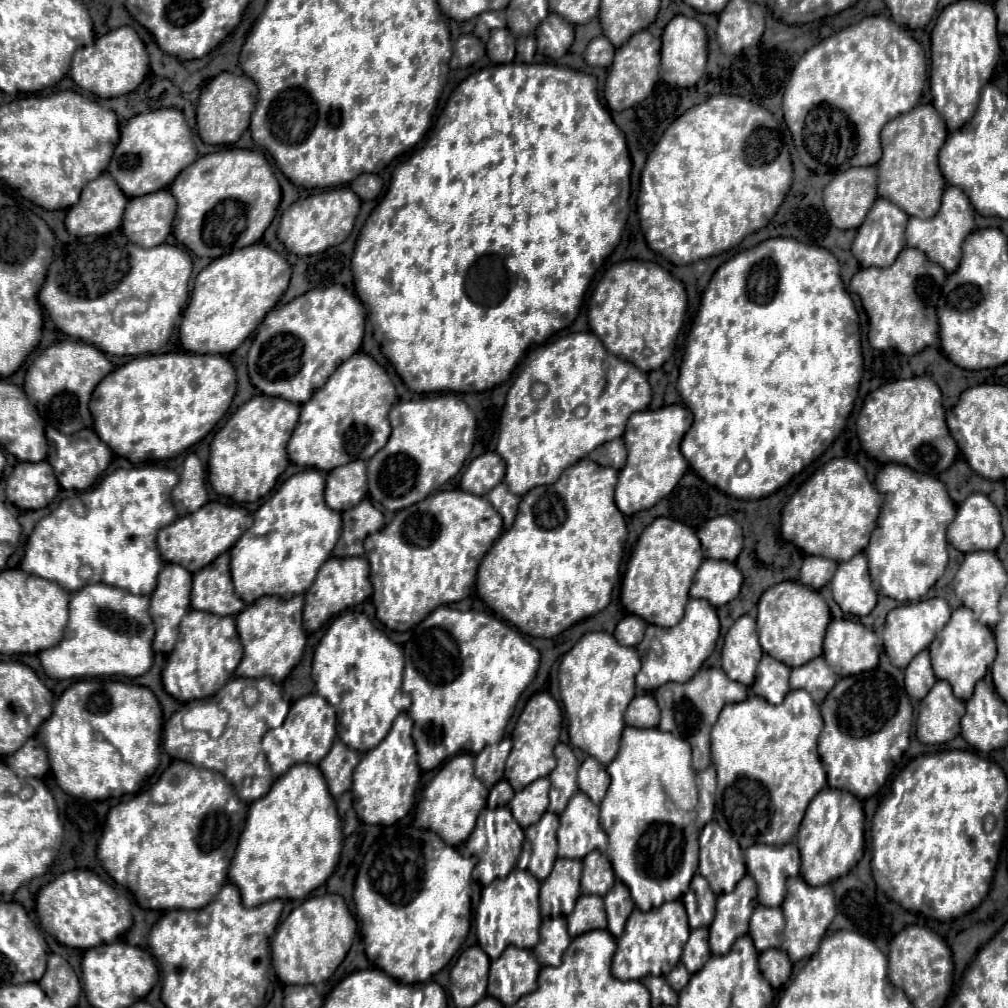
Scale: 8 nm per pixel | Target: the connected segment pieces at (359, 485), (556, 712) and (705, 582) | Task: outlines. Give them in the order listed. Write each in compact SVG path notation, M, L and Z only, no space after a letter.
M353 460L327 474L325 502L333 510L349 510L367 496L367 470L363 460Z
M539 692L533 695L526 703L525 710L521 712L515 728L511 734L513 750L509 754L509 760L505 767L505 780L513 786L513 788L523 788L527 784L531 784L537 778L549 776L549 772L555 768L555 756L553 756L553 748L559 742L559 734L561 734L561 708L555 702L555 698L547 692Z
M703 560L691 586L691 598L705 598L715 608L731 602L741 588L743 576L733 562Z

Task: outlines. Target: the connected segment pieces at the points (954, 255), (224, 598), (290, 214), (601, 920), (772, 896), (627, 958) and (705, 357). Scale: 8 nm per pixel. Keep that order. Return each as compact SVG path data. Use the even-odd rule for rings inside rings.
M947 186L945 188L945 194L943 194L941 210L933 218L929 218L929 220L909 218L909 224L907 224L907 246L919 248L921 252L925 252L927 260L943 266L951 274L959 266L961 244L963 244L963 240L973 230L975 230L975 218L973 218L971 204L969 204L967 196L965 196L965 192L961 188Z
M229 554L217 556L207 568L193 574L191 608L217 616L231 616L243 610L243 600L233 592Z
M335 188L305 200L297 200L283 212L281 224L277 230L277 238L285 244L285 248L297 256L311 256L325 252L329 246L341 244L353 230L355 218L359 214L361 200L351 192L351 188Z
M579 896L575 910L567 918L567 922L569 922L571 938L591 932L591 930L605 930L607 918L605 918L603 898L601 896Z
M755 844L747 848L745 864L757 882L759 902L763 906L781 906L787 878L800 872L800 852L795 844Z
M665 902L651 912L633 910L625 932L617 938L617 952L613 956L613 976L619 980L641 980L643 976L667 976L671 968L679 962L681 950L689 938L689 924L683 902Z
M769 238L753 248L739 252L731 260L727 260L719 270L713 274L707 290L703 292L699 312L693 322L693 340L691 332L687 336L687 348L683 354L677 390L681 394L685 406L693 412L693 426L685 434L681 452L687 458L690 468L695 470L703 480L707 480L711 486L719 488L721 492L741 498L741 500L759 500L781 486L785 486L795 474L799 474L805 466L809 466L813 460L817 460L841 434L845 428L845 422L853 410L857 392L859 392L859 380L863 370L863 356L861 353L860 331L858 326L858 315L851 296L847 294L843 280L839 276L839 262L837 258L813 244L803 244L795 238ZM741 460L749 462L749 468L745 474L737 474L737 466Z

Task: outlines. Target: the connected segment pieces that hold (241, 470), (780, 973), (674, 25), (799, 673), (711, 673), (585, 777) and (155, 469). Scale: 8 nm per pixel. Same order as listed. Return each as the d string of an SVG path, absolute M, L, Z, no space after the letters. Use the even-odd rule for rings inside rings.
M257 394L245 402L215 434L209 456L209 482L213 490L233 502L255 502L269 494L279 474L289 466L287 442L299 420L299 404Z
M769 948L767 952L759 954L759 968L773 988L781 988L791 976L793 964L791 964L787 952L783 952L779 948Z
M675 16L663 30L661 46L661 78L673 86L695 86L707 64L707 34L699 20Z
M823 656L799 668L791 668L791 680L789 680L791 690L807 690L815 700L815 704L821 704L825 700L827 692L835 686L835 682L837 682L837 676L835 672L831 672Z
M711 668L711 670L701 670L697 676L693 676L687 684L663 684L653 692L659 710L661 710L661 722L659 730L671 732L683 740L687 740L693 748L693 766L695 770L703 770L711 764L711 752L709 752L709 734L703 732L703 700L705 704L715 706L721 710L729 702L739 702L747 696L747 690L741 690L741 684L729 680L723 670ZM731 688L731 690L729 690Z
M587 758L579 768L579 790L585 792L593 804L599 804L609 788L609 774L603 764L599 764L595 758Z
M155 464L119 468L107 474L91 492L83 492L75 498L63 500L59 508L55 508L49 516L41 518L27 540L25 556L21 560L21 570L33 576L41 576L45 580L57 582L67 592L77 592L87 582L103 582L133 594L151 594L157 584L157 576L163 568L163 560L157 550L157 532L171 524L177 518L177 512L171 504L171 490L179 482L178 474L167 467ZM83 566L89 566L89 578L81 578L79 572Z

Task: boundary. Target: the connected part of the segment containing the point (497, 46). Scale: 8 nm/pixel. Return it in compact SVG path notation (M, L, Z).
M493 30L491 38L487 42L487 54L491 56L491 62L495 64L507 64L513 62L515 38L507 30Z

